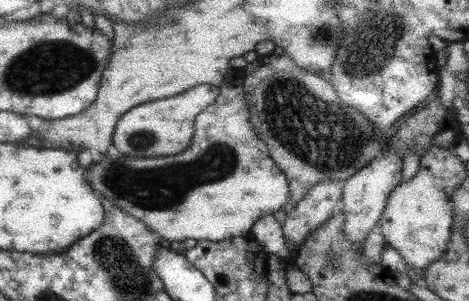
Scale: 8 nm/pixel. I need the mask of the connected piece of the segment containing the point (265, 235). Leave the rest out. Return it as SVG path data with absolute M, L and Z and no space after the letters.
M273 215L259 216L254 222L254 226L250 228L250 234L266 254L276 255L283 260L286 258L294 260L296 254L286 246L280 224Z

